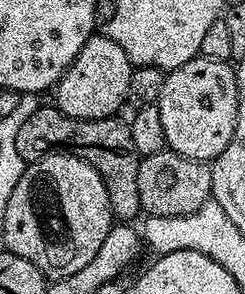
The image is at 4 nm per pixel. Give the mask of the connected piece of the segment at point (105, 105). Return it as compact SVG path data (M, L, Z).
M94 35L83 43L79 55L67 67L67 71L55 86L55 104L67 115L75 119L103 119L116 117L128 102L127 87L131 87L131 75L134 71L131 59L127 59L127 51L115 43L115 39L104 35Z

